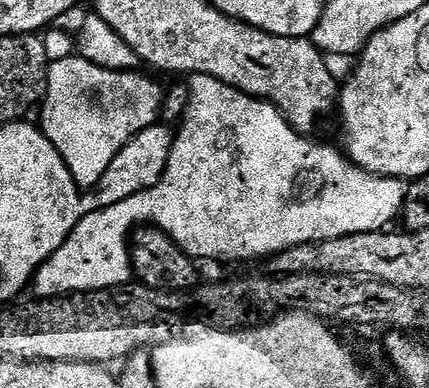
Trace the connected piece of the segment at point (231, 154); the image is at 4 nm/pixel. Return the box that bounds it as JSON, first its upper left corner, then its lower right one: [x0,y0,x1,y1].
[32,75,410,299]

